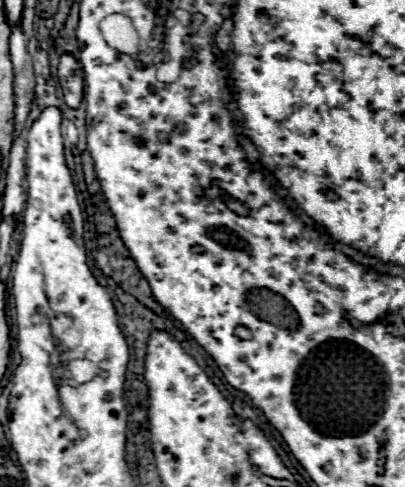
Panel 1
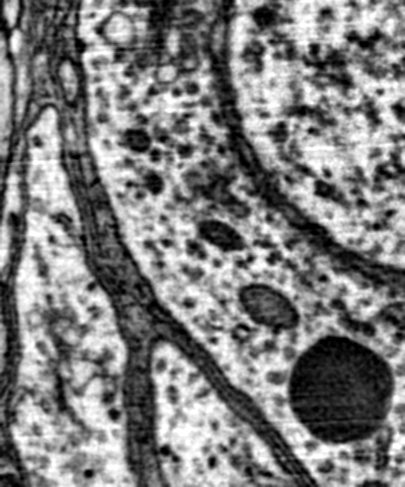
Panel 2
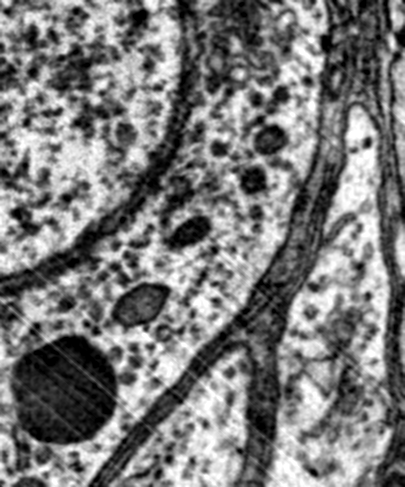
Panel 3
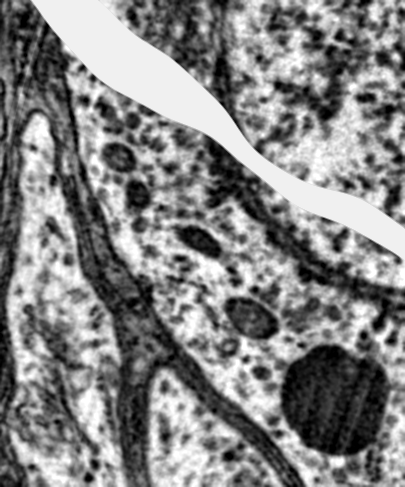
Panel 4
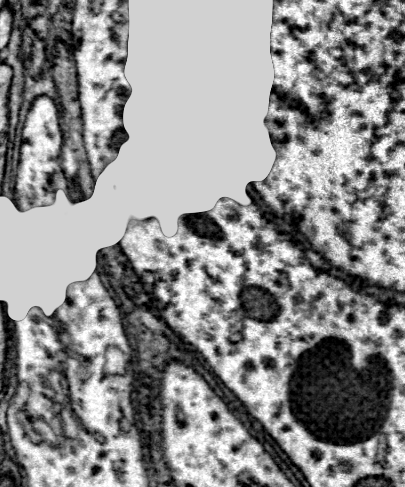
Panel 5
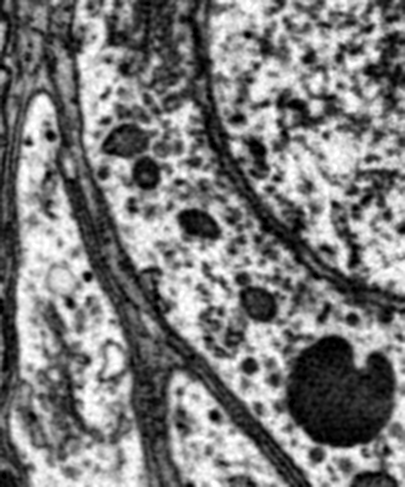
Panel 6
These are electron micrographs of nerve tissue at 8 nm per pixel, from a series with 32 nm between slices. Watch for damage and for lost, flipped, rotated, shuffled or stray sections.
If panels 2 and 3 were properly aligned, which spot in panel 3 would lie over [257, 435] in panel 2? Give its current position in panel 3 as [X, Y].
[147, 435]

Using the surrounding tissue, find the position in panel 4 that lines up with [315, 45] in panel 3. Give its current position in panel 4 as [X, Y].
[75, 65]

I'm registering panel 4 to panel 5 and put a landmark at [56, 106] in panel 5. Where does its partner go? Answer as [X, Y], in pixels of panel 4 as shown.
[48, 117]

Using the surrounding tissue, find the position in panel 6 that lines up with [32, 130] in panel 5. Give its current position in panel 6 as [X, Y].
[32, 130]

